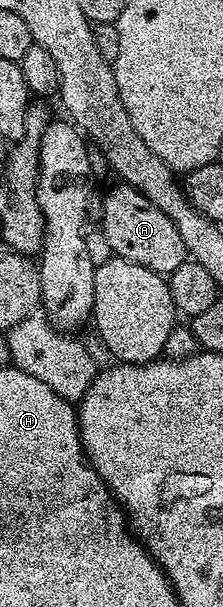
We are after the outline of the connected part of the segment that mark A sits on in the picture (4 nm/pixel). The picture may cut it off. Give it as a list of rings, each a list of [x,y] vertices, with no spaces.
[[[115,184],[104,196],[101,229],[105,240],[109,240],[109,248],[114,257],[141,264],[164,276],[170,276],[188,257],[181,232],[177,232],[173,220],[169,220],[169,216],[165,216],[157,204],[126,184]]]

